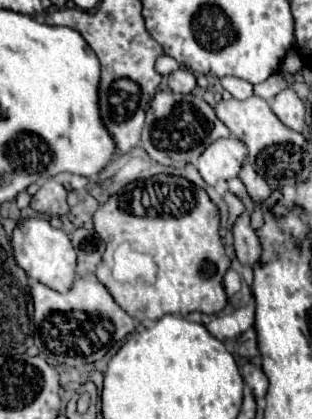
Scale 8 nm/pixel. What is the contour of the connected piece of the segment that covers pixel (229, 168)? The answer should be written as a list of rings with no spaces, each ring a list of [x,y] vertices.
[[[217,139],[205,149],[205,153],[201,153],[201,157],[197,159],[197,169],[209,185],[215,185],[219,179],[227,181],[231,177],[237,177],[245,155],[247,147],[239,139]]]

